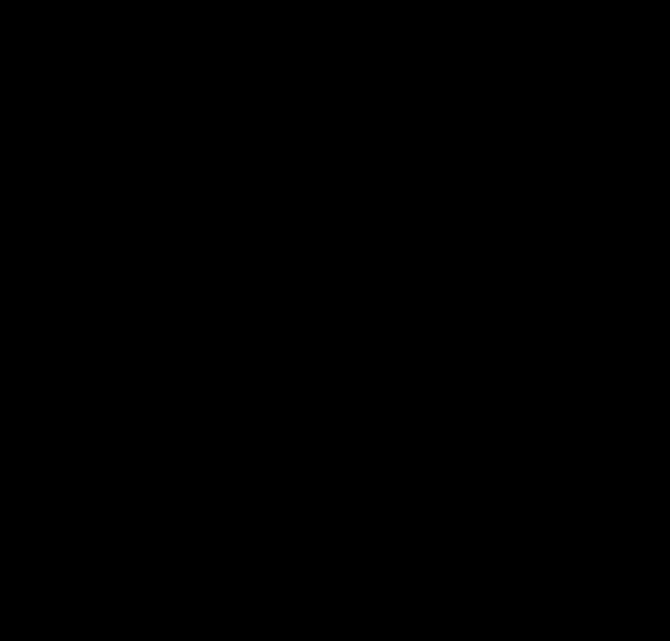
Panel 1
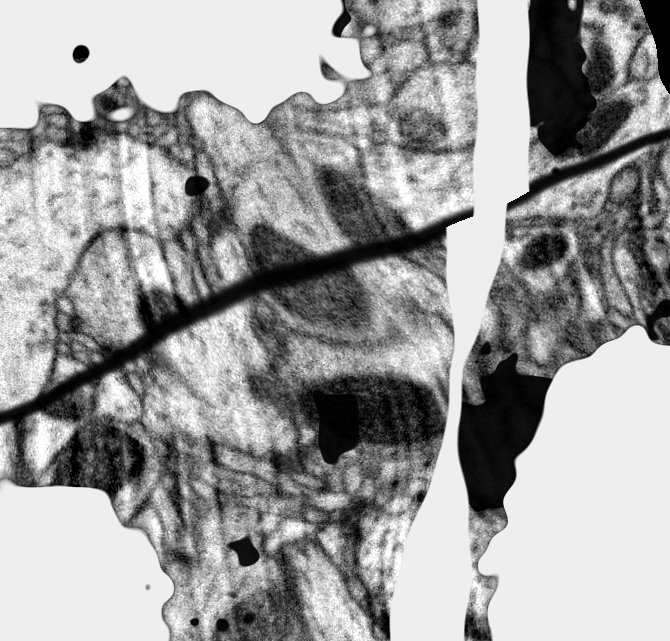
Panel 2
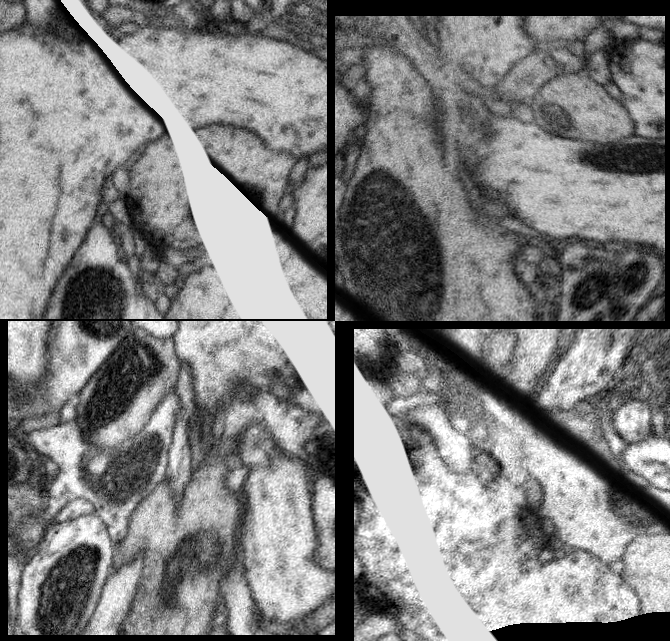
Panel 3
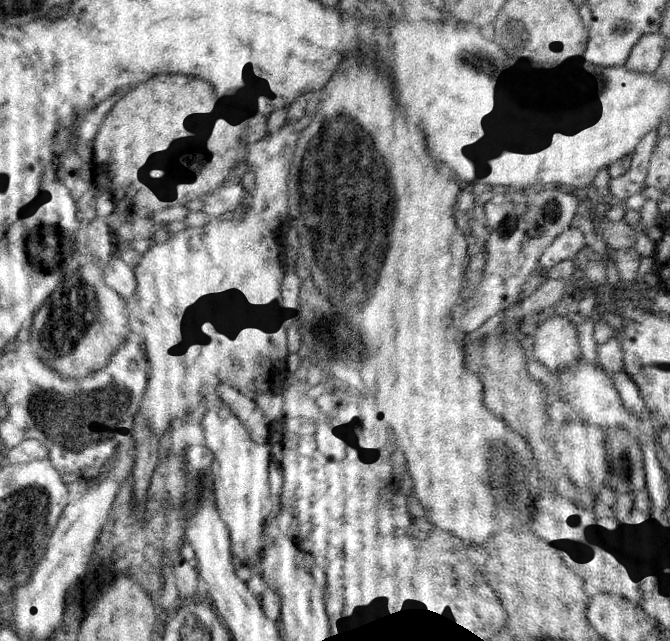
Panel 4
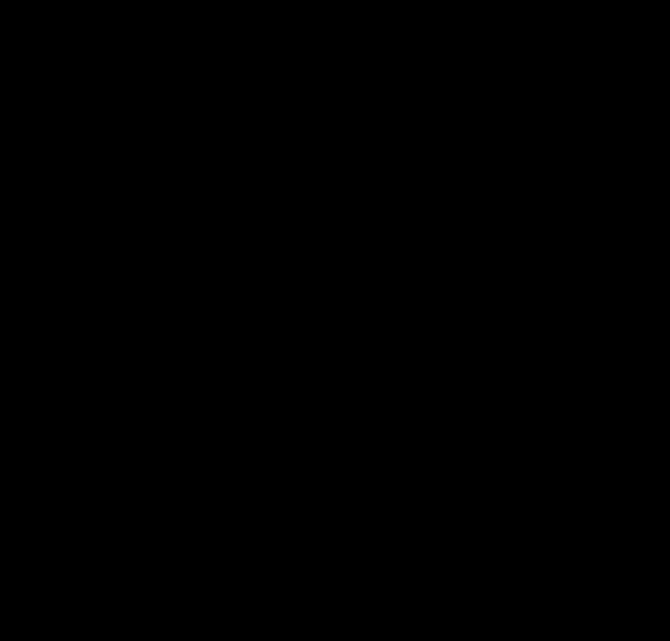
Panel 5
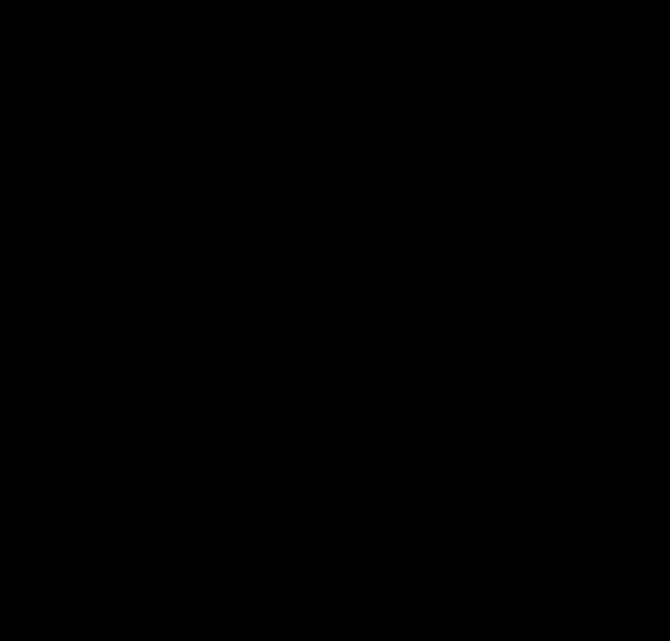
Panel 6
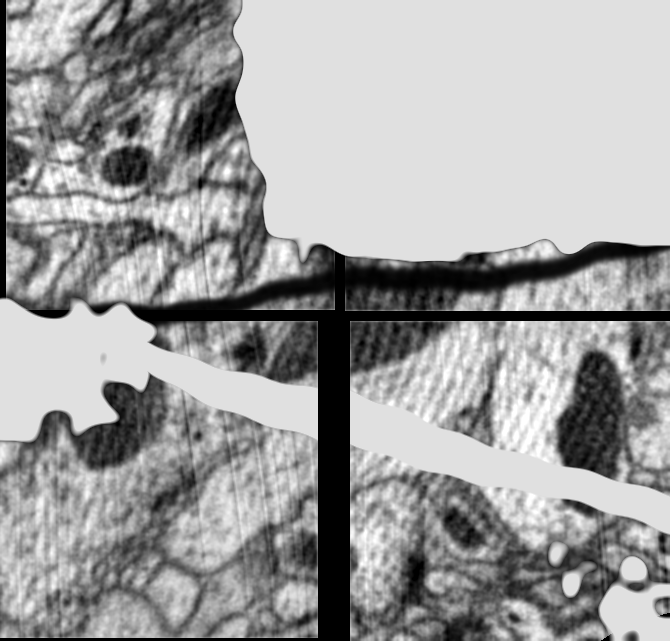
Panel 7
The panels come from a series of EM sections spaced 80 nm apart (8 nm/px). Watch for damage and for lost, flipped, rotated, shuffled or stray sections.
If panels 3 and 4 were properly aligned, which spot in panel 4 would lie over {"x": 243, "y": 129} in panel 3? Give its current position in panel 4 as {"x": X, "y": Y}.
{"x": 198, "y": 76}

